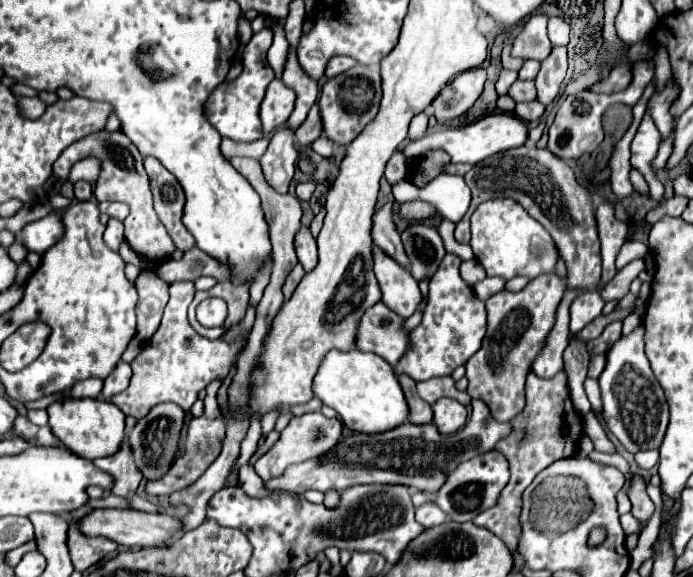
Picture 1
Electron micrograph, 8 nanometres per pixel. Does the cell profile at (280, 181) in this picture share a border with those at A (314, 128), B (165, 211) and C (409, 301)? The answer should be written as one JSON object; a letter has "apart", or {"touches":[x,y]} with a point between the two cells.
{"A":{"touches":[296,141]},"B":"apart","C":"apart"}

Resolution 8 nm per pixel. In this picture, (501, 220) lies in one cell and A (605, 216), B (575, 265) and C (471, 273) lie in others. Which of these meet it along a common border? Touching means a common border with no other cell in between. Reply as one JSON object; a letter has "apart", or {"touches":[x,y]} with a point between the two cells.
{"A":"apart","B":{"touches":[524,210]},"C":{"touches":[482,266]}}

